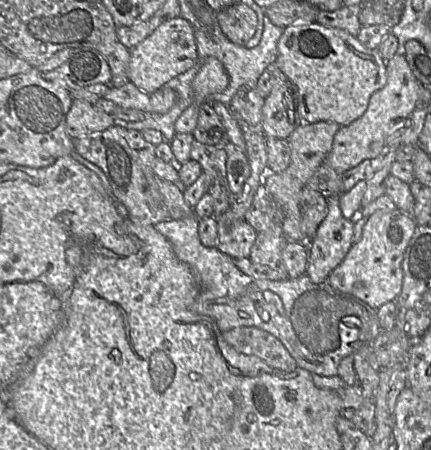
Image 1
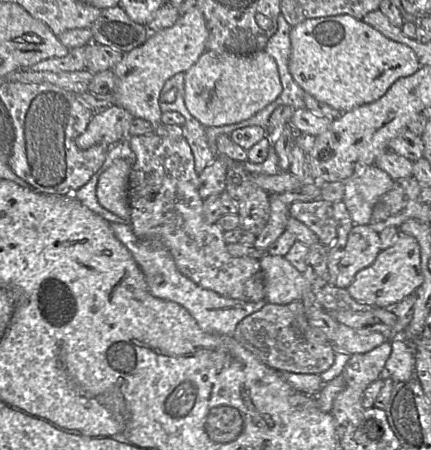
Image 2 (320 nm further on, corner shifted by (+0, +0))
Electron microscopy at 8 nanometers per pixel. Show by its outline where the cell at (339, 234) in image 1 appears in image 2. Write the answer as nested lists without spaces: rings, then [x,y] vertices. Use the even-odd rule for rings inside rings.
[[[354,225],[348,234],[334,285],[347,288],[359,271],[375,261],[381,250],[379,233],[369,225]]]

